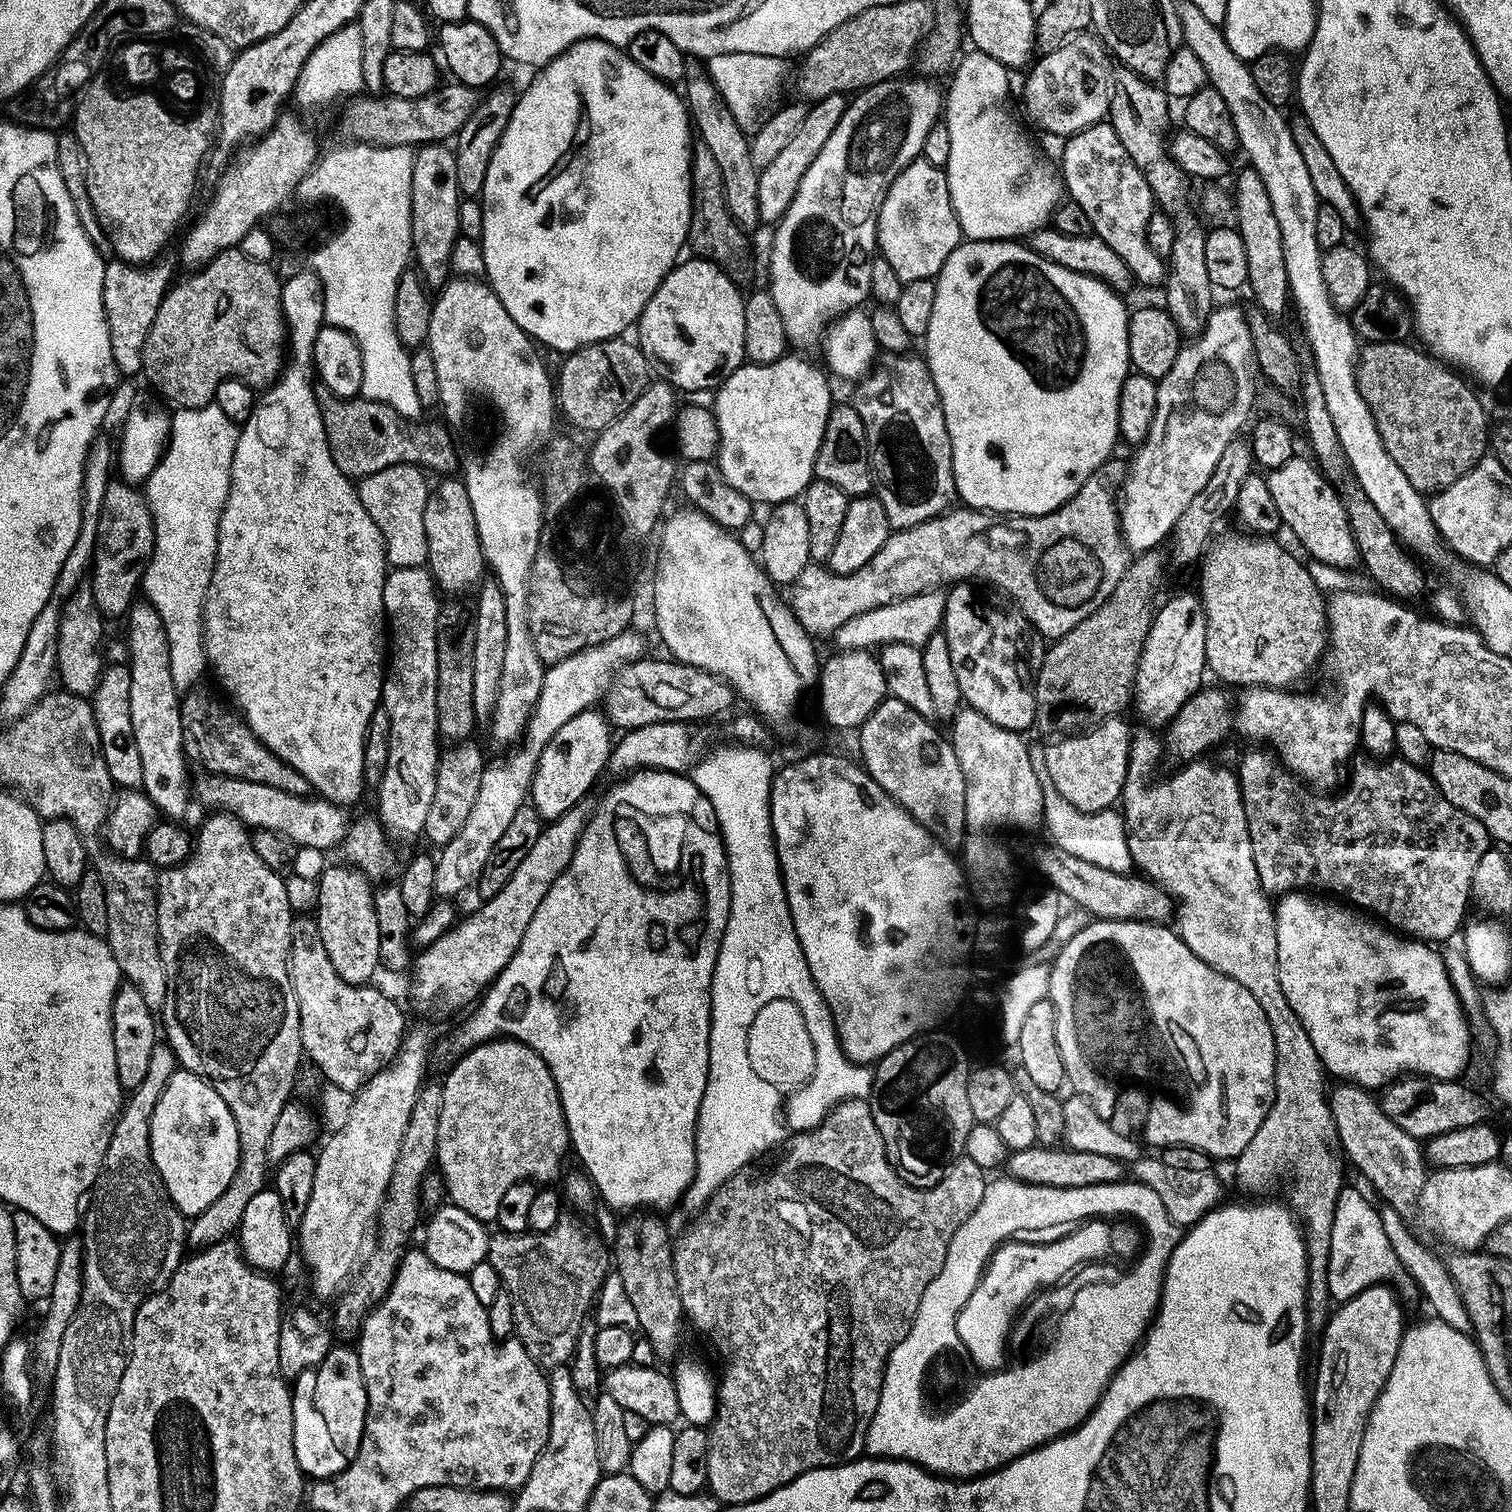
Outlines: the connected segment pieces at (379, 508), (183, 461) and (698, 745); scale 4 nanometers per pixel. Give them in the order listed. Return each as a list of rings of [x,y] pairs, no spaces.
[[[395,464],[386,470],[378,470],[378,474],[366,477],[368,513],[380,528],[386,560],[392,568],[415,568],[428,559],[424,502],[428,499],[429,489],[424,488],[423,474],[425,475],[417,465]]]
[[[216,403],[204,408],[182,408],[171,413],[171,436],[164,454],[144,484],[144,493],[155,526],[155,546],[144,572],[142,592],[163,620],[170,646],[171,677],[177,691],[195,687],[207,667],[204,652],[204,604],[216,565],[217,536],[221,514],[228,501],[232,481],[232,459],[238,435],[237,421],[231,420]]]
[[[671,720],[665,724],[627,729],[621,735],[624,737],[615,741],[612,753],[608,756],[607,771],[613,772],[613,777],[616,778],[623,778],[646,768],[655,768],[662,772],[687,773],[710,748],[708,736],[700,728],[703,727],[692,722]]]

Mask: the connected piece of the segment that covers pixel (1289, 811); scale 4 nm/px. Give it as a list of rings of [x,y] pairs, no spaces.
[[[1260,751],[1264,752],[1248,752],[1245,756],[1243,753],[1239,757],[1238,779],[1240,782],[1240,797],[1246,810],[1246,826],[1250,830],[1250,842],[1254,846],[1254,862],[1258,866],[1258,878],[1265,892],[1287,894],[1297,890],[1308,890],[1308,887],[1321,888],[1324,891],[1321,893],[1343,898],[1349,905],[1379,918],[1385,925],[1399,930],[1405,937],[1425,942],[1448,940],[1456,931],[1456,935],[1461,931],[1462,925],[1465,923],[1464,915],[1468,912],[1468,902],[1470,903],[1472,895],[1471,879],[1474,878],[1474,870],[1477,869],[1482,854],[1485,854],[1490,848],[1490,837],[1486,826],[1482,826],[1482,822],[1478,822],[1478,818],[1466,814],[1466,810],[1458,810],[1458,806],[1454,806],[1454,802],[1446,802],[1446,798],[1438,790],[1438,786],[1432,780],[1431,775],[1423,767],[1401,758],[1384,758],[1381,760],[1363,758],[1364,760],[1360,761],[1357,759],[1351,765],[1351,768],[1353,767],[1352,777],[1349,778],[1344,793],[1341,796],[1324,796],[1328,794],[1317,794],[1309,785],[1293,776],[1280,763],[1275,751]]]

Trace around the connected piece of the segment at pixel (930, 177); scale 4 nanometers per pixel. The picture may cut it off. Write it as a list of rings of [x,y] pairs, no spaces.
[[[923,158],[913,160],[896,175],[880,207],[876,219],[879,255],[894,266],[900,280],[931,280],[940,275],[946,258],[961,240],[945,169],[936,168]]]

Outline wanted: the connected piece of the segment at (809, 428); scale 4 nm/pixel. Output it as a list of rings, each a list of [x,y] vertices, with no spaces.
[[[785,354],[769,364],[745,362],[724,379],[716,393],[714,411],[720,431],[720,472],[734,490],[742,490],[742,494],[757,505],[775,506],[795,501],[812,483],[816,455],[822,446],[828,415],[834,407],[825,369],[815,368],[810,361],[792,355]]]

